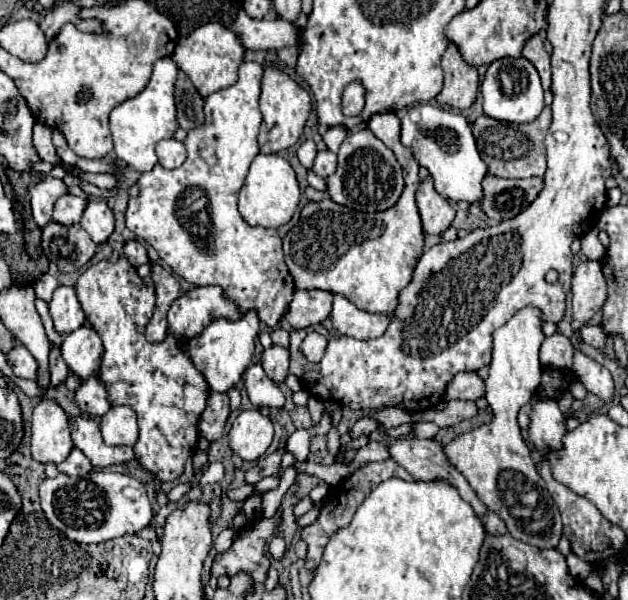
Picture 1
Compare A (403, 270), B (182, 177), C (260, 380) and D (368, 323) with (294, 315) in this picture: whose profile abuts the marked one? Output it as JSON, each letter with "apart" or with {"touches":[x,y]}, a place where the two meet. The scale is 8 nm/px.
{"A":{"touches":[314,289]},"B":{"touches":[288,303]},"C":"apart","D":{"touches":[331,306]}}

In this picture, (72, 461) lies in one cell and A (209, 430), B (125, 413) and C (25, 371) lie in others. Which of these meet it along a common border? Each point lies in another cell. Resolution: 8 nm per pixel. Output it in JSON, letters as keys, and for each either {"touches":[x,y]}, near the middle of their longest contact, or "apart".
{"A":"apart","B":"apart","C":"apart"}

